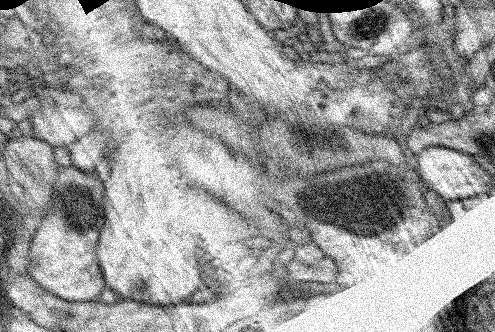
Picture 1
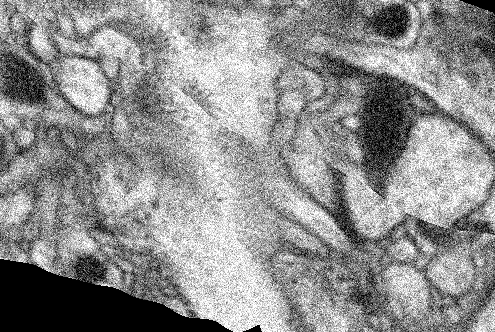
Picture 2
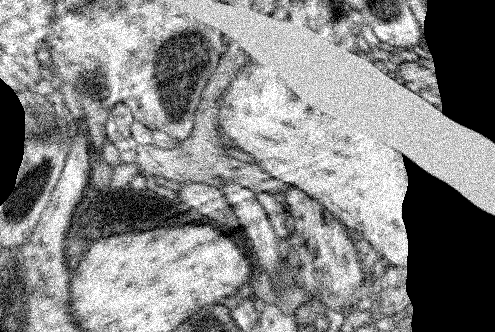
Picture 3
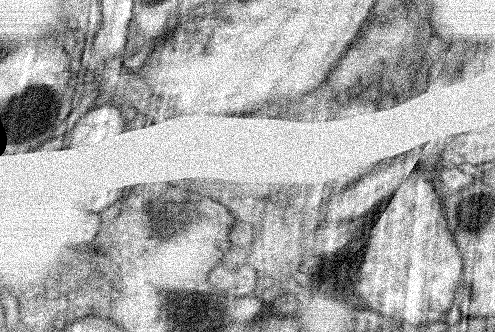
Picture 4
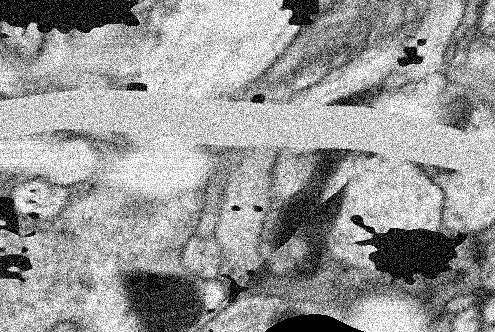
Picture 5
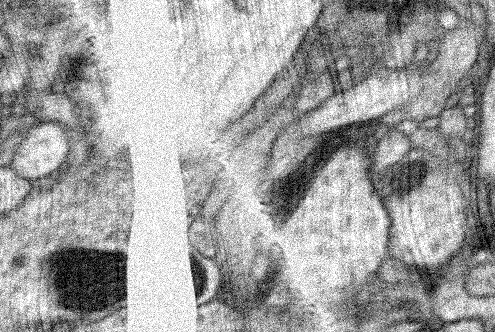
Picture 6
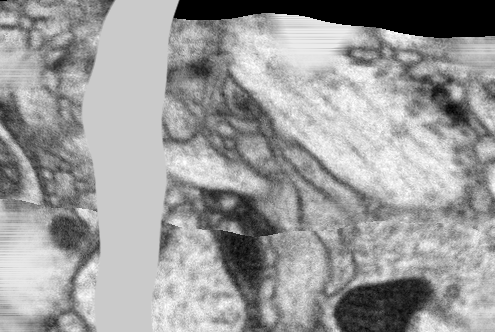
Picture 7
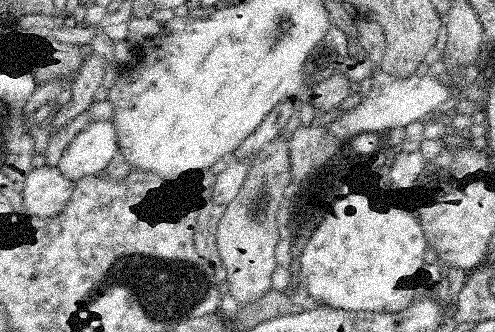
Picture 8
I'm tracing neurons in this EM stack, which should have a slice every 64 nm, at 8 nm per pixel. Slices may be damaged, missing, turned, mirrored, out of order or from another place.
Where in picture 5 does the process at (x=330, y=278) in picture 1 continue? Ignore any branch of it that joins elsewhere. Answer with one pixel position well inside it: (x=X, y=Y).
(x=205, y=256)

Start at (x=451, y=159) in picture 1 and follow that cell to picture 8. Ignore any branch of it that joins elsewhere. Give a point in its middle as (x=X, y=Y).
(x=93, y=152)

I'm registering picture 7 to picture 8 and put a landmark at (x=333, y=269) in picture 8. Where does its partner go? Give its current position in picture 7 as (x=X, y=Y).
(x=216, y=319)

